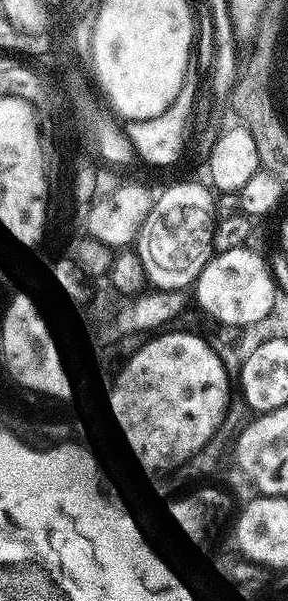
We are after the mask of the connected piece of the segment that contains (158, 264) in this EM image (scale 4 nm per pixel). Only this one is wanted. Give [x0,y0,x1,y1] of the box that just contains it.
[133,181,216,290]

